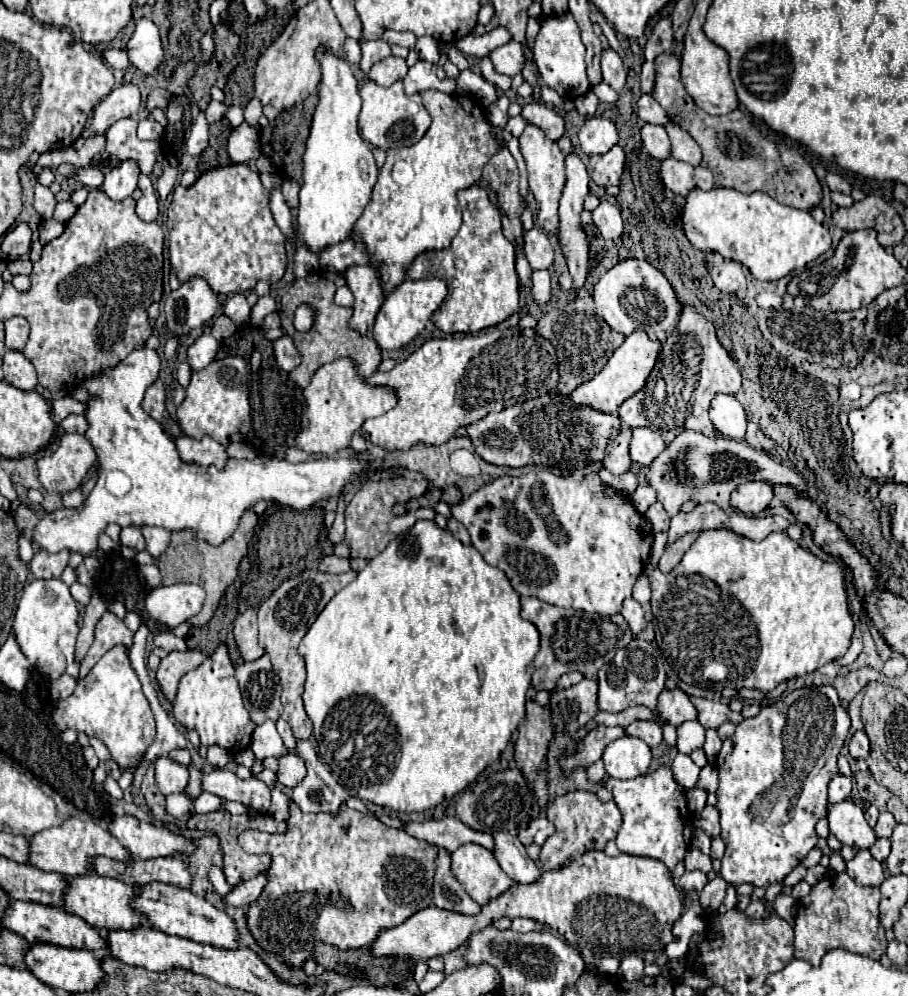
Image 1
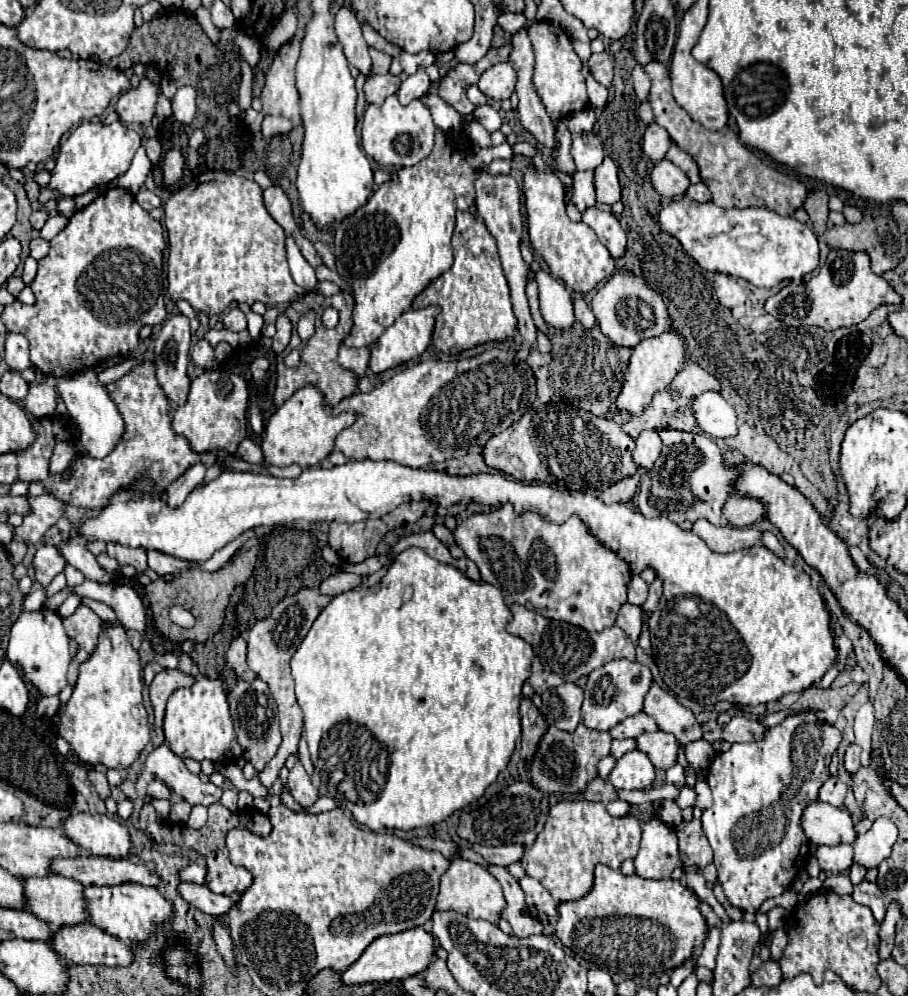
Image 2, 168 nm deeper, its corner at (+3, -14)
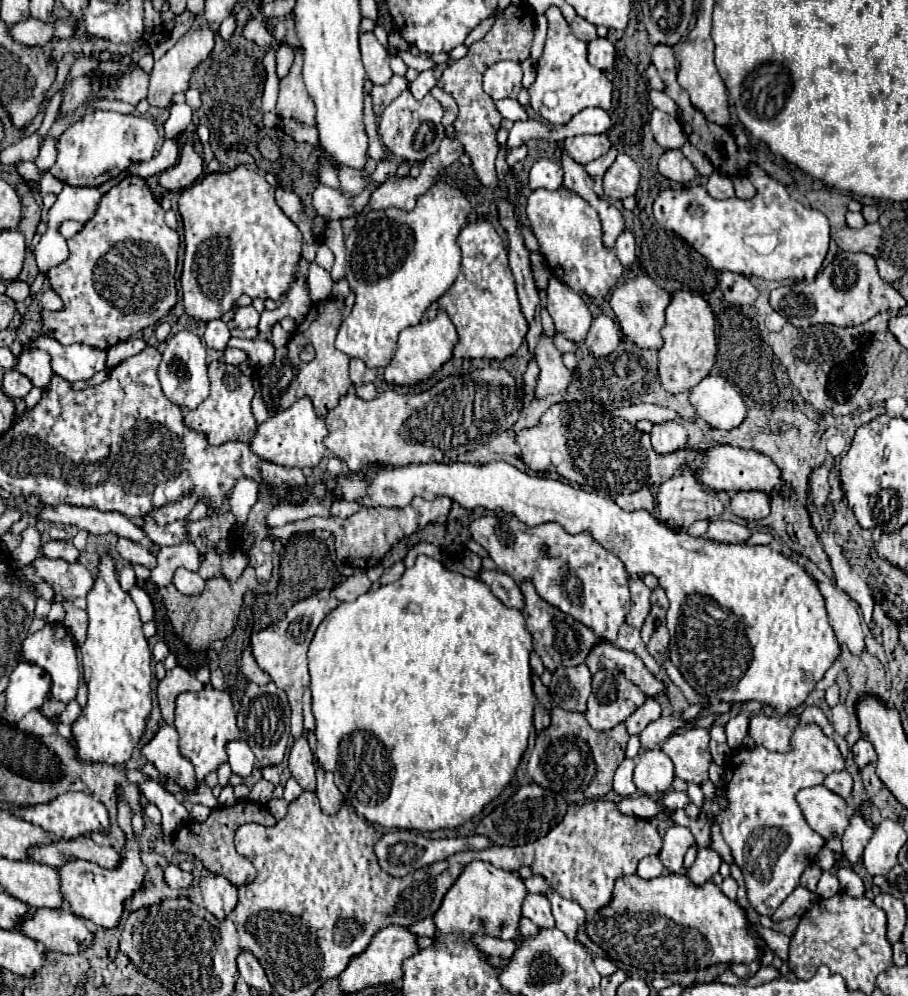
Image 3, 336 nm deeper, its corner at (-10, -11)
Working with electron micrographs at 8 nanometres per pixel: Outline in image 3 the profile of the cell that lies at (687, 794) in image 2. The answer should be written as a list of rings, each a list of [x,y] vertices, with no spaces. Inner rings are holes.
[[[669,791],[661,797],[657,797],[657,803],[665,809],[673,809],[673,807],[675,809],[685,809],[685,805],[689,803],[689,797],[687,797],[687,793],[681,793],[681,791]]]

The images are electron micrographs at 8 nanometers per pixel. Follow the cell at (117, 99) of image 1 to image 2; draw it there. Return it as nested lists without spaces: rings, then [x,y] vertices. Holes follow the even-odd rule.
[[[140,80],[136,90],[124,92],[116,102],[116,114],[124,124],[146,124],[154,116],[154,104],[160,88],[148,80]]]

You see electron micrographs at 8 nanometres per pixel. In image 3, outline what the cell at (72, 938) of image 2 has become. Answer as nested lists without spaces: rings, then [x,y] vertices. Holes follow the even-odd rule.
[[[65,907],[31,909],[31,919],[19,923],[15,929],[41,943],[47,951],[61,953],[79,953],[83,947],[91,945],[93,939],[85,919],[73,915]]]

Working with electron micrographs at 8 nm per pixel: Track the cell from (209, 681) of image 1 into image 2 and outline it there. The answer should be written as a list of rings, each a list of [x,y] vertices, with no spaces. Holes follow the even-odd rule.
[[[200,676],[190,688],[176,690],[166,706],[164,734],[172,752],[180,758],[194,758],[198,762],[212,760],[216,764],[230,764],[242,758],[242,748],[236,740],[236,730],[228,712],[226,692],[222,680]]]

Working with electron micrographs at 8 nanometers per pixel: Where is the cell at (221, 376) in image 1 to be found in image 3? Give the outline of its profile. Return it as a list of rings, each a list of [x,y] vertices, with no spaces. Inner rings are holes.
[[[213,361],[213,363],[209,363],[209,381],[211,381],[209,397],[197,409],[193,409],[185,415],[185,425],[193,431],[205,433],[207,441],[211,445],[221,445],[227,441],[249,443],[249,439],[257,431],[257,423],[251,413],[251,399],[255,395],[251,379],[245,377],[239,371],[239,367]]]

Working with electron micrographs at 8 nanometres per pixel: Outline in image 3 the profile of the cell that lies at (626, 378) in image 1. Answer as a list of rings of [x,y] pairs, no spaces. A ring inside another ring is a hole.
[[[675,291],[667,307],[667,323],[663,327],[663,347],[659,349],[659,375],[669,393],[681,393],[695,387],[709,375],[715,365],[715,313],[705,297],[691,291]]]

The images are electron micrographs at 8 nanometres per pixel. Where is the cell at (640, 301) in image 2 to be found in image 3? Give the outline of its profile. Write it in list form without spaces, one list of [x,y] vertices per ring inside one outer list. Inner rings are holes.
[[[647,275],[629,279],[623,285],[615,287],[611,293],[611,309],[615,311],[621,323],[621,331],[627,335],[627,339],[631,339],[637,347],[643,347],[643,349],[659,349],[663,345],[661,329],[665,325],[665,309],[669,301],[671,301],[671,295]]]

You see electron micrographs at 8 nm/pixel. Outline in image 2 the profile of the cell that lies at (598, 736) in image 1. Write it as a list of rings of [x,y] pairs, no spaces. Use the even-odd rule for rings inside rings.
[[[628,738],[628,740],[612,740],[612,748],[610,748],[610,756],[614,756],[616,760],[622,758],[626,752],[636,748],[636,740]]]

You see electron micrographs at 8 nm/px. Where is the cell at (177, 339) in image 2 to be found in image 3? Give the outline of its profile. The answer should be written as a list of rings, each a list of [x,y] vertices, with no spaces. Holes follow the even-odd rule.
[[[179,331],[175,337],[169,339],[163,359],[159,365],[159,381],[163,387],[163,393],[169,401],[173,401],[179,407],[195,409],[199,403],[203,403],[209,395],[209,379],[207,379],[207,361],[205,361],[205,347],[199,341],[199,337],[191,331]]]

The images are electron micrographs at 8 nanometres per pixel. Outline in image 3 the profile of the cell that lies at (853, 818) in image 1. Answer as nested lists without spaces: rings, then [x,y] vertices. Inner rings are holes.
[[[823,785],[805,787],[795,795],[795,801],[803,809],[805,819],[809,825],[823,837],[841,837],[847,827],[847,803],[835,795],[833,791],[827,791]]]

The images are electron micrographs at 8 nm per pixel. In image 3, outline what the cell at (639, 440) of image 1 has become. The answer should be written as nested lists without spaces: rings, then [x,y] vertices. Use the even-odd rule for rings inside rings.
[[[663,421],[653,425],[651,443],[657,453],[671,453],[687,445],[687,429],[677,421]]]

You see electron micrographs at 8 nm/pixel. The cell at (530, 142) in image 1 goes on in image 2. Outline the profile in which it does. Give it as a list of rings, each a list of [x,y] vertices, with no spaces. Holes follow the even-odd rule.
[[[530,164],[524,172],[522,190],[526,196],[526,214],[528,214],[528,234],[530,244],[536,254],[548,264],[550,274],[554,278],[564,280],[568,288],[580,294],[588,294],[602,280],[614,274],[614,258],[606,246],[596,238],[594,230],[584,222],[572,222],[566,216],[564,208],[564,184],[552,172],[542,172],[534,164]]]

